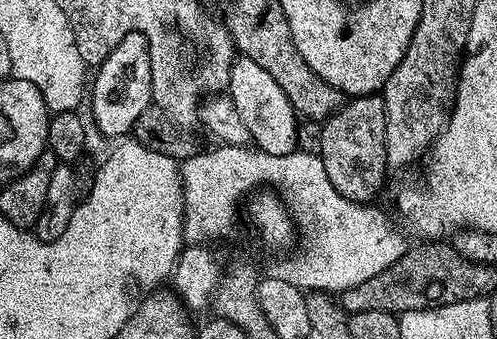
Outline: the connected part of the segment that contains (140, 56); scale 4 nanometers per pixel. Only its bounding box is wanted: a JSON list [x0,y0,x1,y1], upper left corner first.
[88,31,151,126]

